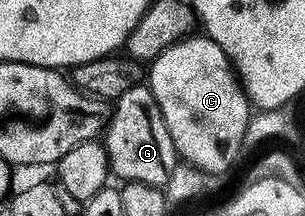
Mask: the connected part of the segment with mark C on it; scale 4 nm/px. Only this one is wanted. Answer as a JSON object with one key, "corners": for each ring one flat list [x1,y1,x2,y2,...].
{"corners":[[188,36,181,39,180,42,174,43,173,46,167,47,157,58,155,58,147,70,147,85,150,92,153,94,153,98,159,104,159,108,163,112,163,120,167,124,167,128,171,132,171,140,175,144,178,155,182,159,185,158,190,167,198,170,206,171,214,176,220,176,229,165,237,158,237,153,241,148,246,145,245,133,247,132,249,120,251,117,251,103,246,96,244,89,229,61,229,57,223,52,223,48,219,48,219,44,215,44,213,39,208,36,200,36,201,38,195,38,196,36]]}

